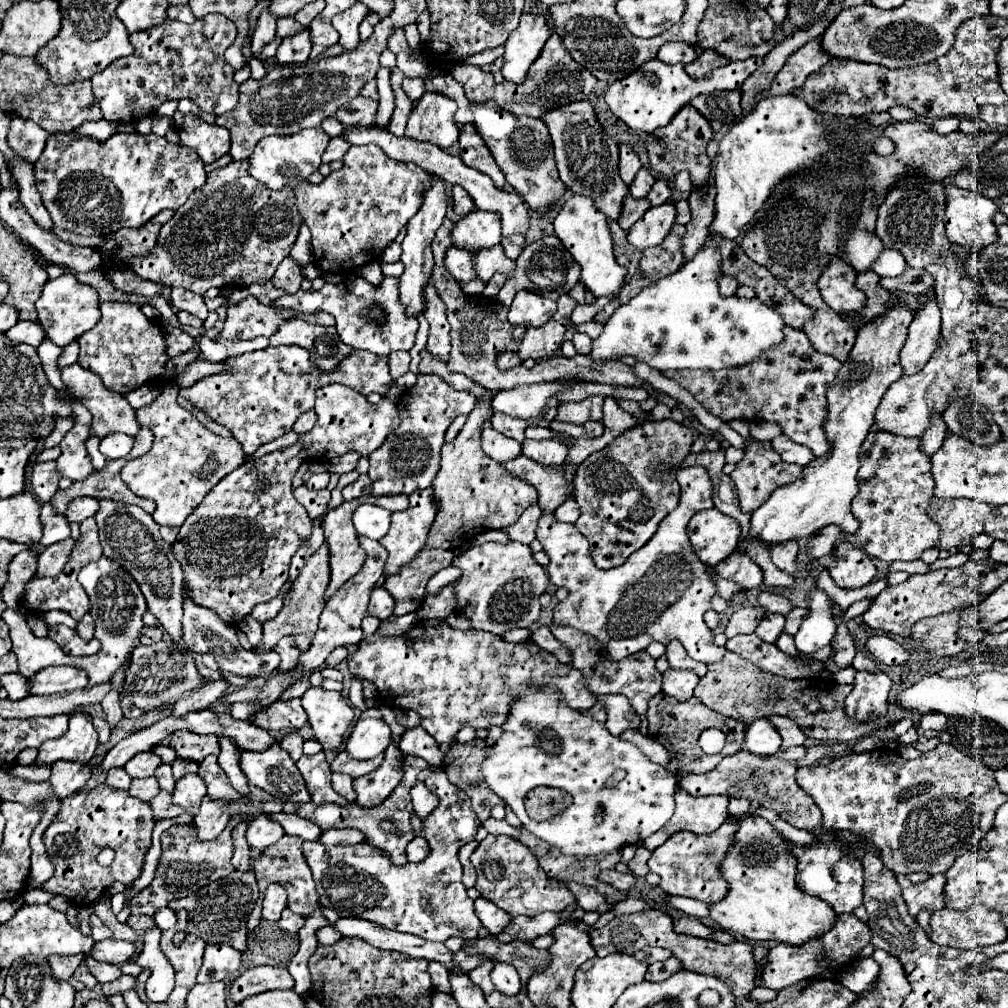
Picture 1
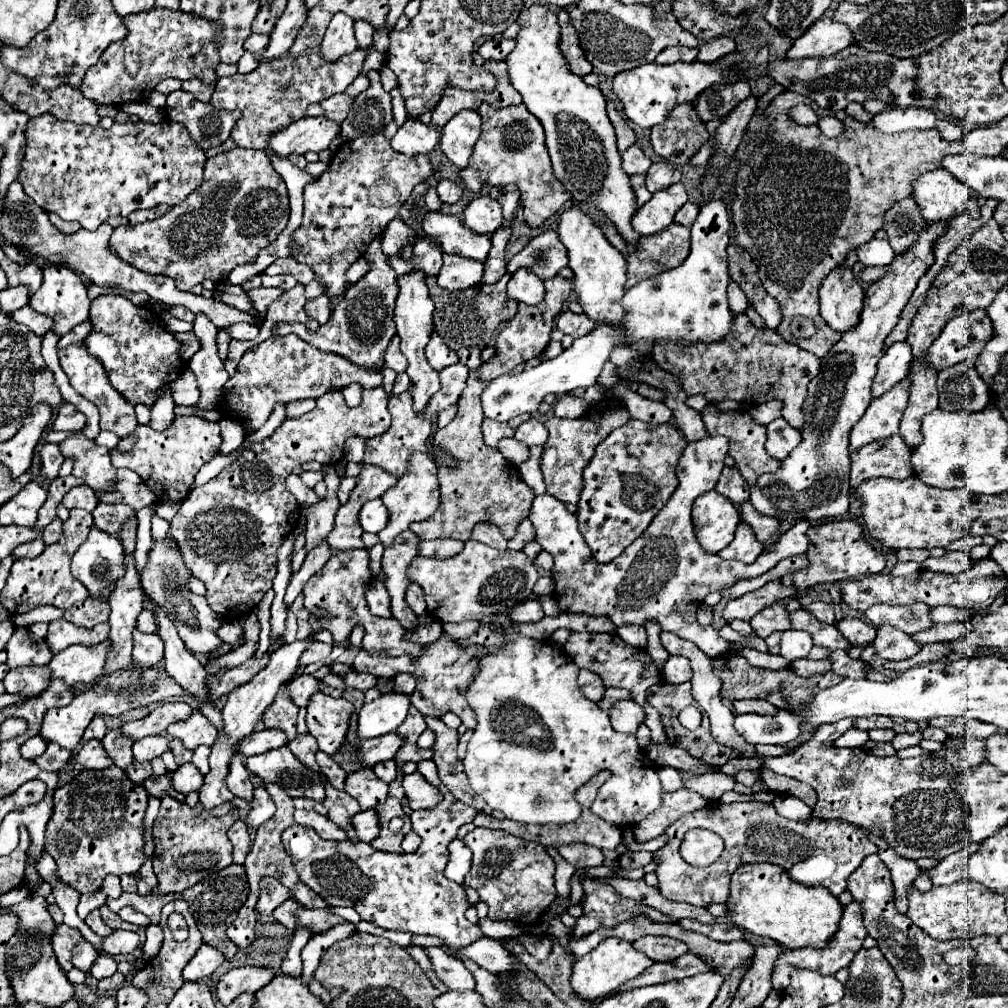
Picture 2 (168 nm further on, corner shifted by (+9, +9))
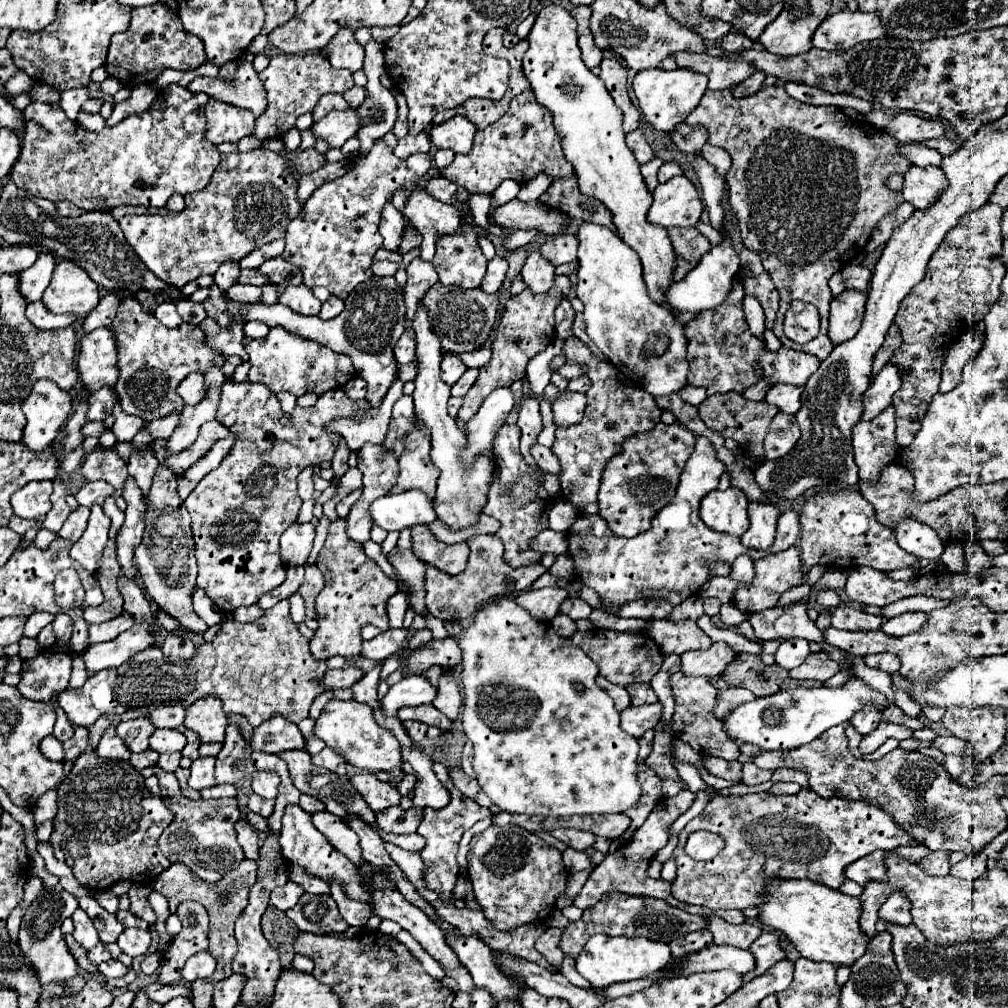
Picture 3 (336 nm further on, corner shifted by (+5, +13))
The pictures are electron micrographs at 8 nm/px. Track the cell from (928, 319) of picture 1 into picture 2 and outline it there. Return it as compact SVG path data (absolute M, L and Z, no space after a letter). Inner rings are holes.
M908 341L892 343L878 363L878 373L872 383L872 397L880 397L884 391L892 389L902 375L910 371L912 359L912 347Z

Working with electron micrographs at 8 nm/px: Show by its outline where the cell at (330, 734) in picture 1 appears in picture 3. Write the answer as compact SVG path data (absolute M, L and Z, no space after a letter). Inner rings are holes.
M332 699L322 709L322 715L316 721L314 731L330 749L334 749L338 755L342 755L346 759L346 763L350 763L358 769L370 771L370 773L386 771L390 775L390 785L394 785L394 787L404 779L406 773L402 769L400 743L392 735L392 731L388 731L376 723L370 705L358 703L354 699L350 699L350 701Z

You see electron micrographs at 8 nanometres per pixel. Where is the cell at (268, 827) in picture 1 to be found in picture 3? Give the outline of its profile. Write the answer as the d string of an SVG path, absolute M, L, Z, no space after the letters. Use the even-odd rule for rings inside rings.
M254 771L252 773L252 791L262 799L274 799L278 795L280 777L274 771Z

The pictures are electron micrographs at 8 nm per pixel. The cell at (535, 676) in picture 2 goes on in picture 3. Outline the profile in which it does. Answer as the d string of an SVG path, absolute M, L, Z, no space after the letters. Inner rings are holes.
M508 597L490 601L484 607L480 607L480 611L474 617L474 623L462 633L458 643L462 649L460 681L464 685L462 725L464 725L466 737L474 745L472 765L474 765L474 771L478 773L478 785L488 793L492 803L498 803L498 807L502 811L508 811L508 813L526 813L526 815L542 815L542 817L548 817L548 815L570 817L570 815L590 815L590 813L622 813L622 811L626 811L638 803L638 799L640 799L640 783L636 777L636 771L638 771L636 757L638 757L638 749L640 749L638 741L620 729L620 715L614 709L612 699L596 685L598 667L596 667L596 663L592 663L592 659L580 647L576 647L570 639L560 637L548 621L540 621L540 619L534 619L532 615L528 615L528 611L524 611L514 599L508 599ZM574 681L582 683L586 687L586 691L578 693L574 689Z

